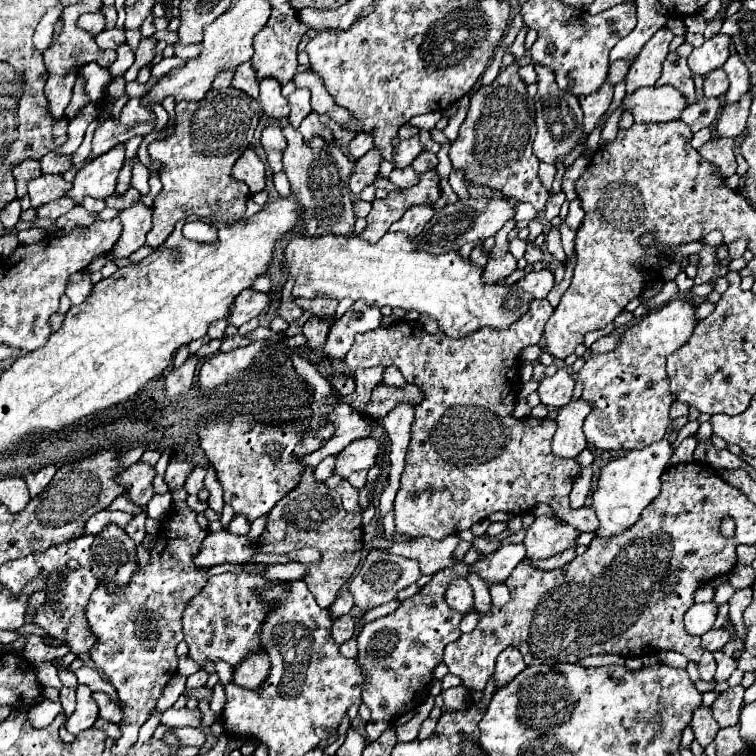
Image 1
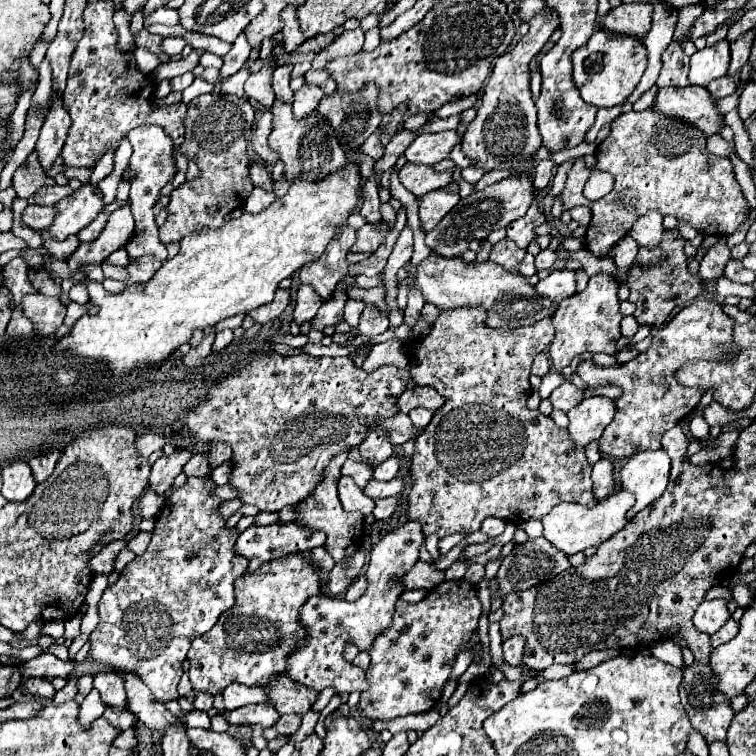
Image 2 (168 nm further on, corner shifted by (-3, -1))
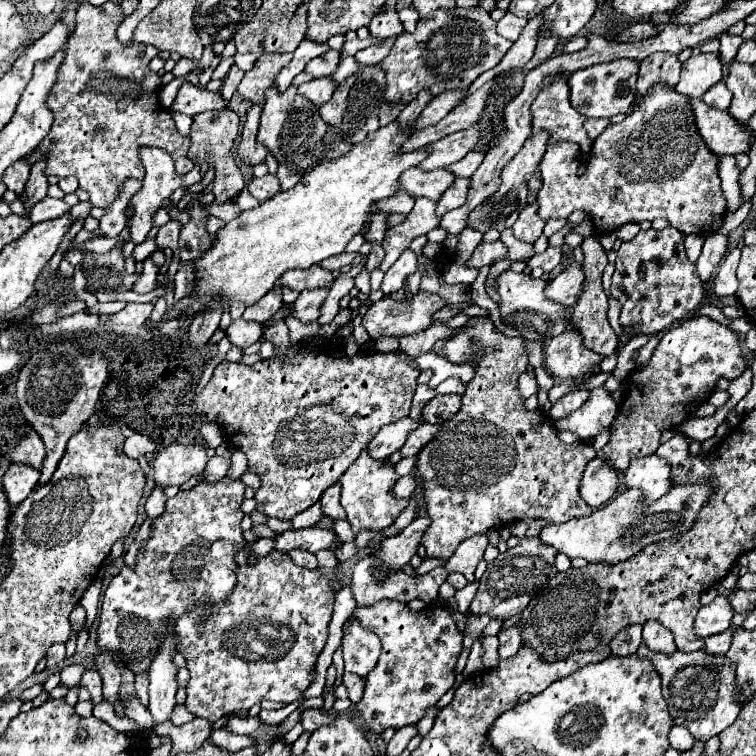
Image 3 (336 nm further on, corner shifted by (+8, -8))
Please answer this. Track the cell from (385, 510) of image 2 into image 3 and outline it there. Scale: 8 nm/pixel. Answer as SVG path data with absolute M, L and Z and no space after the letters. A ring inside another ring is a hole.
M362 450L362 456L344 472L340 478L342 494L340 504L346 510L346 520L352 526L352 532L358 534L360 530L374 530L374 528L388 528L394 524L398 514L408 506L408 498L394 498L392 488L398 476L394 472L394 464L390 460L374 460L368 450Z

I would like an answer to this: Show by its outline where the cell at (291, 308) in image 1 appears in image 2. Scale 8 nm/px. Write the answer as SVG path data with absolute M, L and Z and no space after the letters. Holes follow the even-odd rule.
M299 285L293 321L295 321L297 325L303 325L303 323L311 321L311 319L315 317L315 313L317 313L319 307L321 307L319 295L317 295L309 285Z

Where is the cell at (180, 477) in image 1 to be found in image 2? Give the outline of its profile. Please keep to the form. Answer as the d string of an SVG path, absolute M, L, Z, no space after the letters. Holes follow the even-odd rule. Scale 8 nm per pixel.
M193 455L189 461L187 461L187 465L183 467L183 473L187 475L187 477L191 477L191 475L197 475L197 477L205 477L205 475L209 475L211 473L211 469L209 469L209 459L207 459L207 455Z

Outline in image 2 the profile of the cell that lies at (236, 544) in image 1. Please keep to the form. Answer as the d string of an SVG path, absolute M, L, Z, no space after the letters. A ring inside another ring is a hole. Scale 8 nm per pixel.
M275 523L245 529L235 543L235 553L245 559L257 557L261 563L267 563L291 553L305 553L313 547L321 547L323 541L325 535L319 531L303 529L297 523Z

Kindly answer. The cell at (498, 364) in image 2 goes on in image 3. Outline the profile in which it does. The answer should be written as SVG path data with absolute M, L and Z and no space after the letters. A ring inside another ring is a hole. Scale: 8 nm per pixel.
M476 316L468 322L466 330L460 330L454 338L444 342L446 358L464 364L464 356L468 354L472 342L482 342L486 354L472 360L478 364L478 370L462 396L462 410L452 416L452 420L446 420L444 426L440 424L436 440L428 442L428 446L424 446L418 454L418 472L424 478L424 490L428 484L426 512L432 520L422 540L428 558L448 560L460 542L476 534L486 534L490 528L498 528L498 524L510 524L522 518L546 518L560 524L592 514L592 508L580 498L578 486L584 466L596 456L596 450L586 442L562 444L558 440L554 420L548 414L524 408L524 398L518 392L518 376L528 366L528 354L522 338L508 338L494 328L492 320Z

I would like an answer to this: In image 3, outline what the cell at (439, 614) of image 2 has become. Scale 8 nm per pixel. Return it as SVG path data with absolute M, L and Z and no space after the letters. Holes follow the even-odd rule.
M380 600L372 606L356 606L353 612L361 626L370 628L382 640L382 654L376 668L366 678L362 700L356 704L362 718L374 732L416 724L426 708L434 706L452 686L454 668L462 652L462 634L442 604L430 604L422 612L412 612L406 604Z

